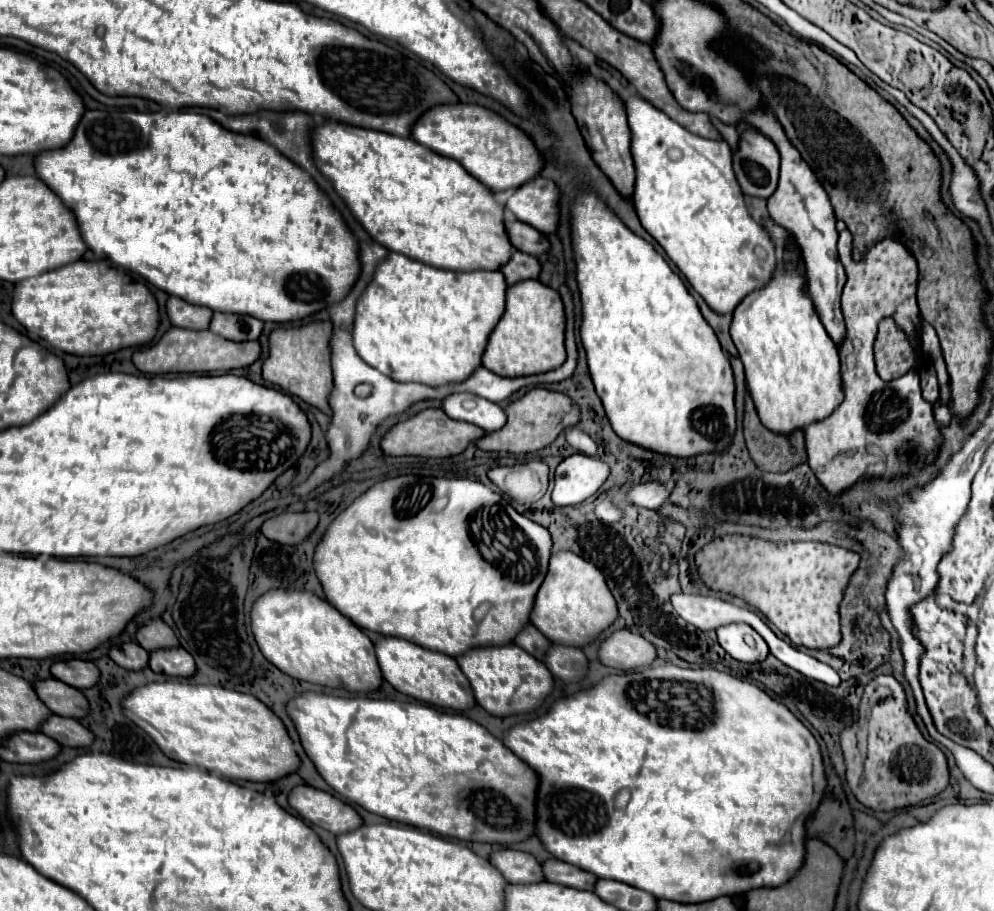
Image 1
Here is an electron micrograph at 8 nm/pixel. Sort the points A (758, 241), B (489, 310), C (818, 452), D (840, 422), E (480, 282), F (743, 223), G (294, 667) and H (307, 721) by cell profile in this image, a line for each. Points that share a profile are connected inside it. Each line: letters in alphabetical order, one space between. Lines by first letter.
A F
B E
C D
G
H

